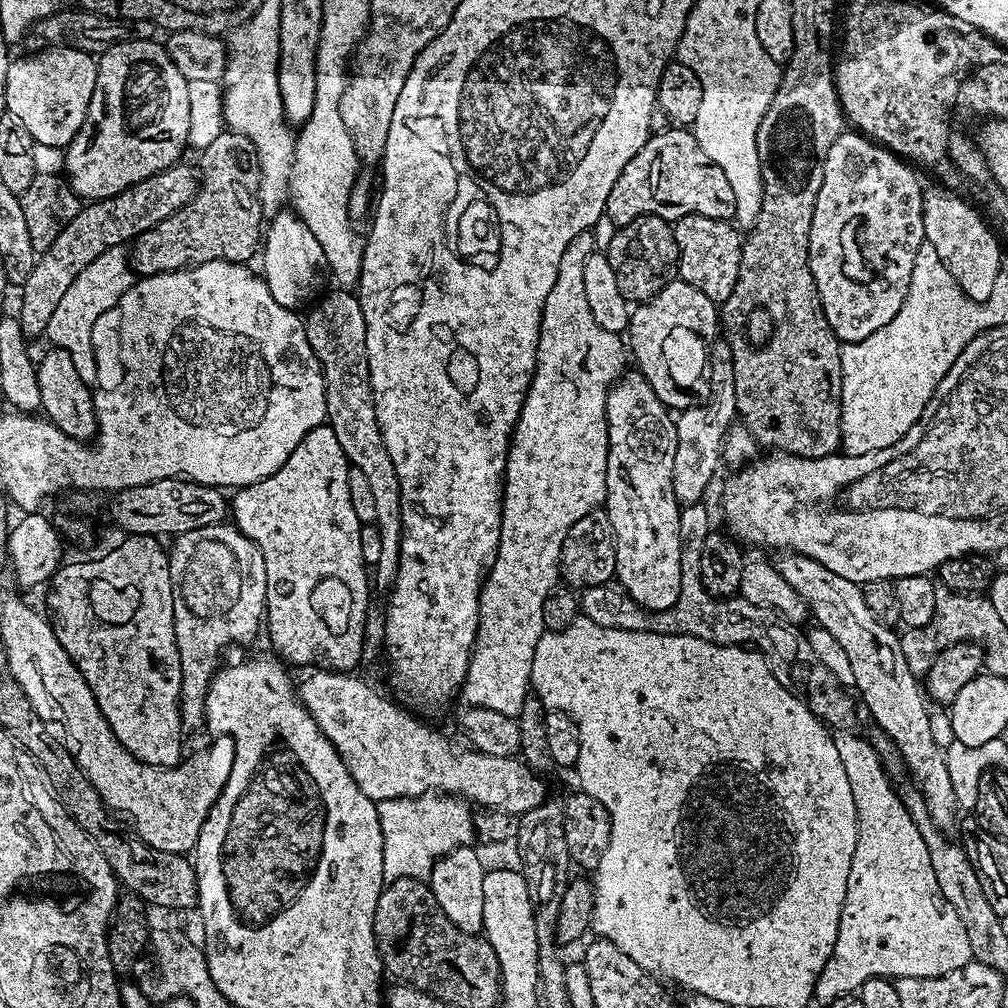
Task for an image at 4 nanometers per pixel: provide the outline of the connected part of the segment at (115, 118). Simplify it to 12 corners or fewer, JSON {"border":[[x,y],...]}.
{"border":[[163,43],[105,47],[66,179],[104,200],[189,147]]}

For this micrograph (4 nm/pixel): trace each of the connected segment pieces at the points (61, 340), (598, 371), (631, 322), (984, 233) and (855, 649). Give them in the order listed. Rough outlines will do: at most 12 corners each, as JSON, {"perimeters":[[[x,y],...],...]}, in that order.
{"perimeters":[[[123,247],[98,254],[66,290],[47,339],[86,368],[86,334],[134,283]],[[562,254],[510,437],[469,705],[516,714],[570,526],[606,498],[626,344]],[[671,280],[631,309],[635,367],[670,410],[691,408],[718,308]],[[924,192],[924,238],[972,300],[998,282],[1001,241],[965,197]],[[785,551],[774,567],[850,658],[937,828],[956,824],[949,761],[900,637],[861,585]]]}

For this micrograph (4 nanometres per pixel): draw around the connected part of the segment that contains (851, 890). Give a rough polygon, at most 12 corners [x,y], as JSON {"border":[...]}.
{"border":[[835,737],[856,849],[814,1000],[973,963],[880,755]]}

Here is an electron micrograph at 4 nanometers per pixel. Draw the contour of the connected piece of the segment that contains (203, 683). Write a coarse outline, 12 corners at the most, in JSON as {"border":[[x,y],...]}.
{"border":[[235,523],[171,541],[180,723],[266,620],[266,562]]}

